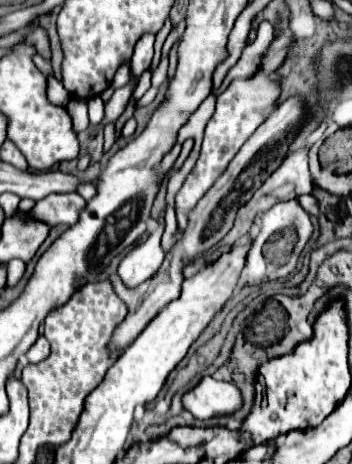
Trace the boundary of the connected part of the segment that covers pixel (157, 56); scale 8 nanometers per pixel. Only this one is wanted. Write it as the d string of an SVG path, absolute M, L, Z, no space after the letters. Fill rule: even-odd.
M166 21L166 25L164 25L164 27L160 29L160 33L156 35L154 43L154 57L150 65L151 73L155 71L158 64L160 63L162 46L166 40L166 37L168 37L168 33L170 33L170 21Z

